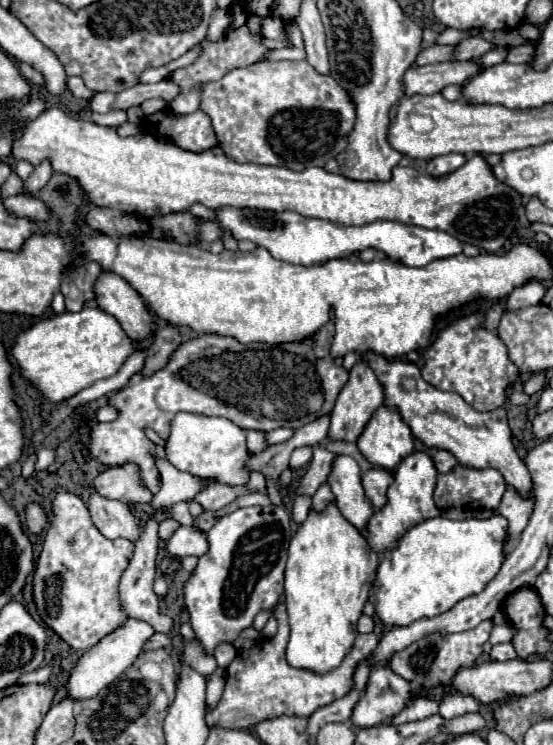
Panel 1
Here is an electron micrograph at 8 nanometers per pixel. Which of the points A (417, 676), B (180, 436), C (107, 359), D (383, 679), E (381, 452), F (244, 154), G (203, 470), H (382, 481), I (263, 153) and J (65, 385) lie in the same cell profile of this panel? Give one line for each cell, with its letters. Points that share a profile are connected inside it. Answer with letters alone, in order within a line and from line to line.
A
B G
C J
D
E
F I
H

